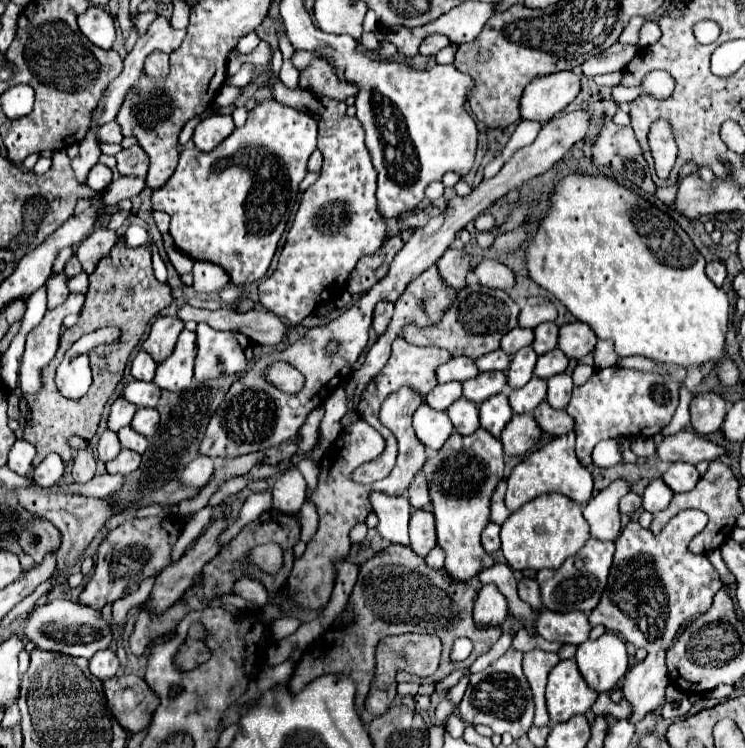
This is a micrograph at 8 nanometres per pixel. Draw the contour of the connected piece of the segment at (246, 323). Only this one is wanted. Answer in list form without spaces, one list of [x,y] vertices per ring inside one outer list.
[[[183,305],[177,313],[179,319],[183,321],[205,321],[207,325],[211,325],[213,329],[219,331],[231,331],[231,333],[243,333],[247,339],[255,341],[261,347],[275,347],[279,343],[283,343],[287,339],[287,327],[285,323],[261,309],[253,309],[253,311],[231,311],[227,307],[221,307],[217,311],[209,311],[209,309],[197,309],[191,305]]]

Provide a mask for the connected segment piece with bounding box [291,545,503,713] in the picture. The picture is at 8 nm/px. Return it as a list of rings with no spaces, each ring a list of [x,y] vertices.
[[[389,545],[379,551],[367,563],[361,565],[359,579],[351,593],[349,605],[355,611],[355,621],[349,627],[339,627],[337,631],[323,633],[311,647],[303,651],[301,661],[291,677],[291,691],[301,691],[311,679],[325,673],[345,673],[357,683],[357,709],[363,711],[363,701],[369,691],[369,683],[375,675],[375,649],[381,639],[389,635],[401,635],[409,631],[433,633],[443,641],[443,659],[435,675],[419,679],[419,683],[437,683],[453,669],[463,667],[461,663],[451,661],[449,653],[453,641],[467,637],[473,641],[473,661],[487,653],[493,643],[501,637],[503,629],[499,627],[477,627],[473,621],[473,603],[475,603],[475,583],[451,581],[451,575],[445,569],[431,569],[425,563],[425,557],[419,557],[413,549],[403,545]]]

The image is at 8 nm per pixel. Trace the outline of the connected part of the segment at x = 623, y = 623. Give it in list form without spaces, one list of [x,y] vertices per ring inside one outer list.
[[[703,511],[677,513],[661,533],[651,533],[637,521],[631,521],[615,541],[615,559],[609,573],[607,589],[599,605],[591,611],[591,625],[605,625],[607,631],[619,633],[635,647],[647,649],[647,657],[631,667],[625,675],[623,695],[633,705],[631,721],[637,723],[649,711],[663,707],[665,687],[669,683],[665,667],[665,651],[673,643],[683,621],[703,615],[713,601],[713,595],[723,587],[723,581],[705,555],[689,551],[691,539],[707,525]]]

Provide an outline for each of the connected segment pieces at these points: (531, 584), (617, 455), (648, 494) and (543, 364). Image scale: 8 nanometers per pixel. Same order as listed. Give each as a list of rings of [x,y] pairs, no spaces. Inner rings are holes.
[[[521,579],[517,583],[519,589],[519,597],[529,603],[533,609],[539,609],[539,613],[543,611],[543,601],[541,601],[541,593],[539,593],[539,585],[535,579]]]
[[[615,439],[599,441],[593,449],[593,463],[599,467],[615,467],[617,463],[623,461],[621,445],[617,445]]]
[[[655,479],[647,485],[643,493],[643,509],[649,513],[663,511],[671,503],[671,499],[673,499],[673,491],[661,479]]]
[[[553,349],[553,351],[549,351],[537,359],[533,373],[541,379],[549,379],[557,373],[563,373],[567,369],[567,363],[569,363],[567,355],[561,349]]]

